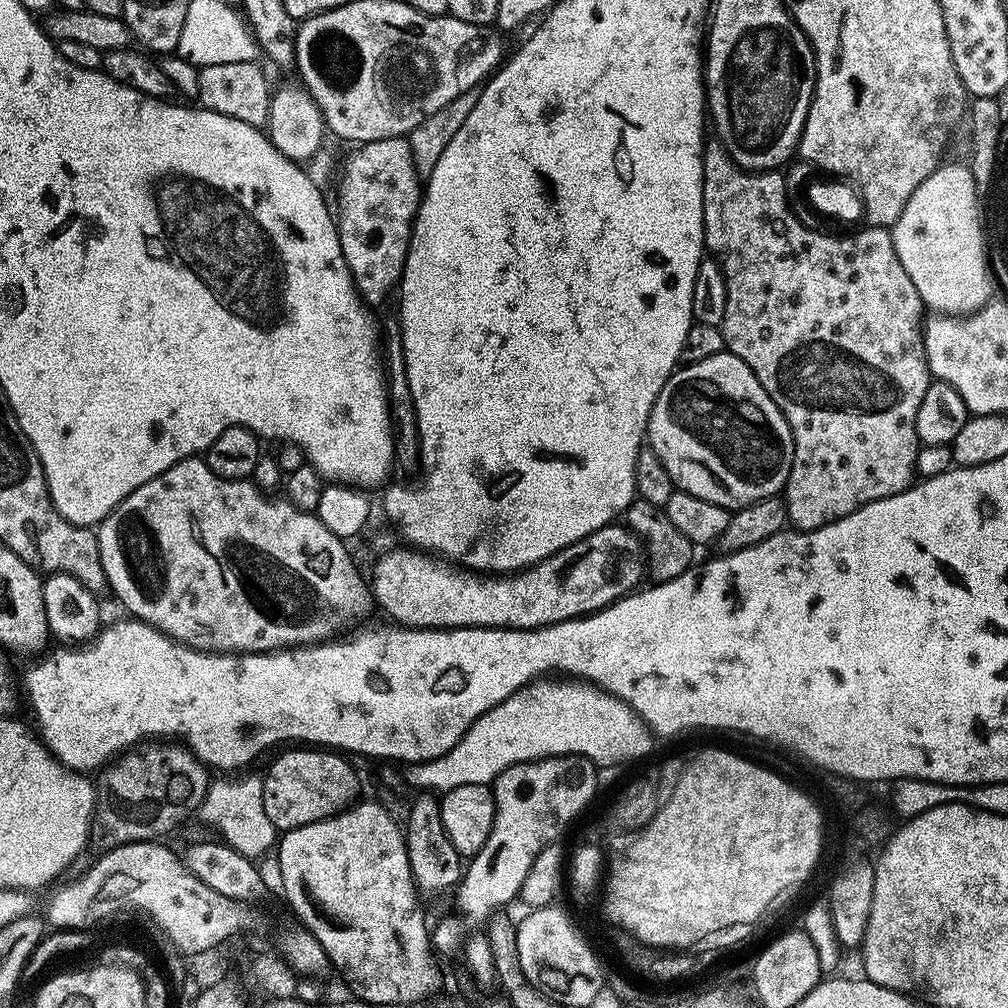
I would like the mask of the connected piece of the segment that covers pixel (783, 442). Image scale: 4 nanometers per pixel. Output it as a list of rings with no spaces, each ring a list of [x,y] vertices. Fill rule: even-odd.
[[[727,350],[714,354],[714,358],[702,358],[702,362],[677,367],[672,377],[666,382],[666,386],[662,386],[662,390],[656,396],[654,406],[650,410],[646,444],[653,455],[660,459],[662,466],[666,466],[666,474],[670,474],[673,485],[679,491],[694,494],[694,498],[702,498],[702,502],[714,502],[714,506],[722,506],[729,510],[745,508],[762,498],[777,495],[788,482],[790,466],[794,458],[794,438],[782,410],[778,410],[778,406],[770,398],[770,394],[766,394],[766,390],[762,390],[762,382],[758,382],[758,378],[754,378],[754,370],[750,370],[750,366],[746,366],[746,362],[742,362],[742,358],[738,358],[733,352]]]

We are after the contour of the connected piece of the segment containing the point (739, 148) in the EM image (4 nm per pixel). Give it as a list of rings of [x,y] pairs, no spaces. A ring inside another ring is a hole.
[[[787,16],[782,22],[777,24],[760,24],[754,30],[748,30],[738,36],[735,42],[724,55],[719,57],[720,68],[703,69],[702,75],[706,81],[706,108],[710,113],[710,118],[716,122],[716,132],[719,143],[732,155],[733,160],[740,165],[741,168],[749,170],[776,170],[781,166],[787,165],[793,159],[794,153],[798,148],[800,132],[804,129],[804,119],[808,113],[808,107],[812,101],[812,91],[816,89],[816,57],[812,54],[811,44],[802,39],[802,33],[797,26],[796,21],[791,16]]]

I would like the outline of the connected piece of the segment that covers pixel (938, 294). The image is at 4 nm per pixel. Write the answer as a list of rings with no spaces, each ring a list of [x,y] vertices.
[[[944,162],[933,170],[930,178],[926,178],[926,182],[922,182],[922,186],[910,194],[910,202],[906,202],[902,214],[891,225],[890,231],[894,250],[902,266],[906,266],[910,282],[914,282],[921,300],[929,309],[940,314],[967,314],[984,307],[993,299],[994,272],[990,267],[990,256],[980,252],[980,236],[986,232],[982,221],[982,198],[976,192],[975,180],[967,163]]]

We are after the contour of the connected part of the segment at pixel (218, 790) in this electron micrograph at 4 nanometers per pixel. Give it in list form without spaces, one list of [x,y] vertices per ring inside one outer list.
[[[261,775],[246,776],[240,780],[213,781],[198,806],[201,820],[218,830],[228,847],[251,860],[275,847],[278,830],[265,812],[264,780]]]

